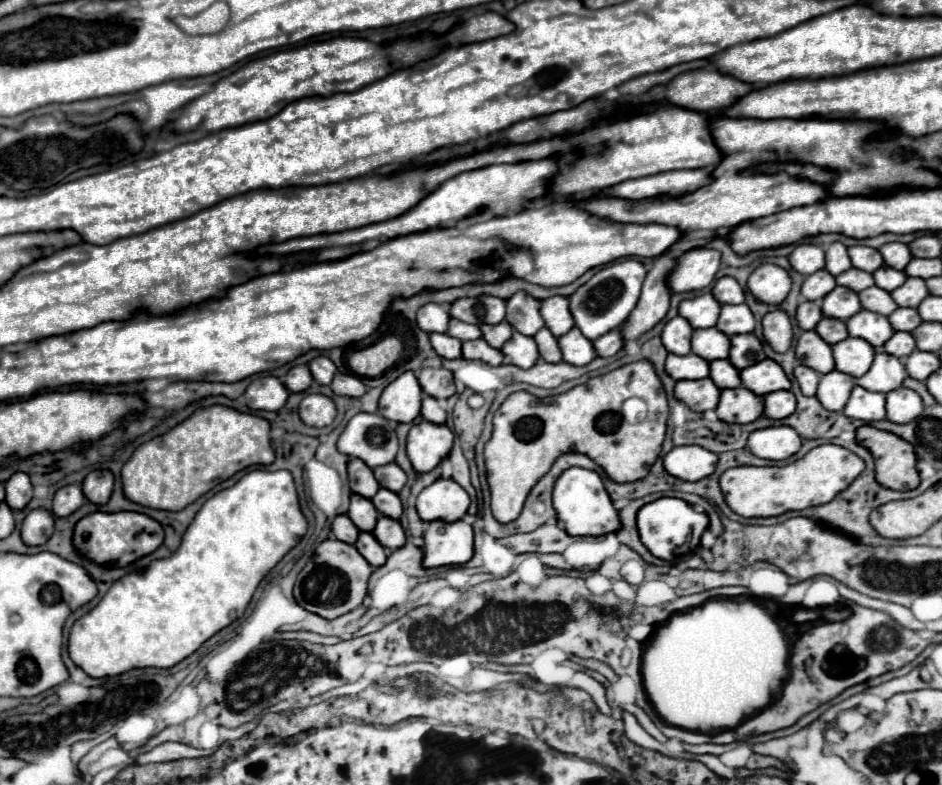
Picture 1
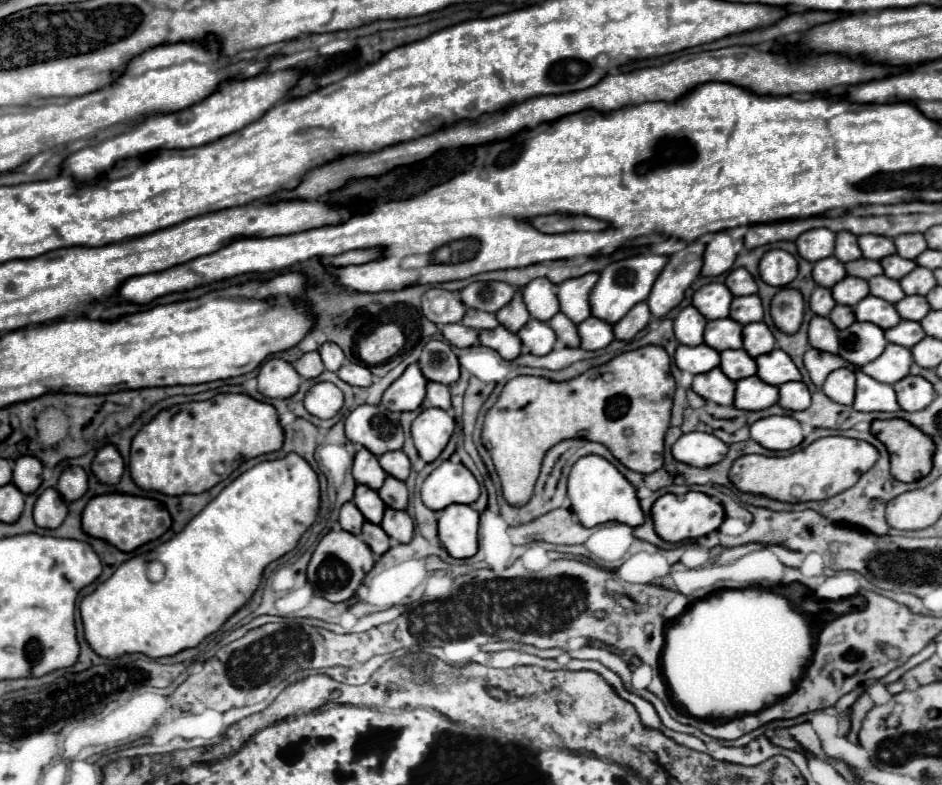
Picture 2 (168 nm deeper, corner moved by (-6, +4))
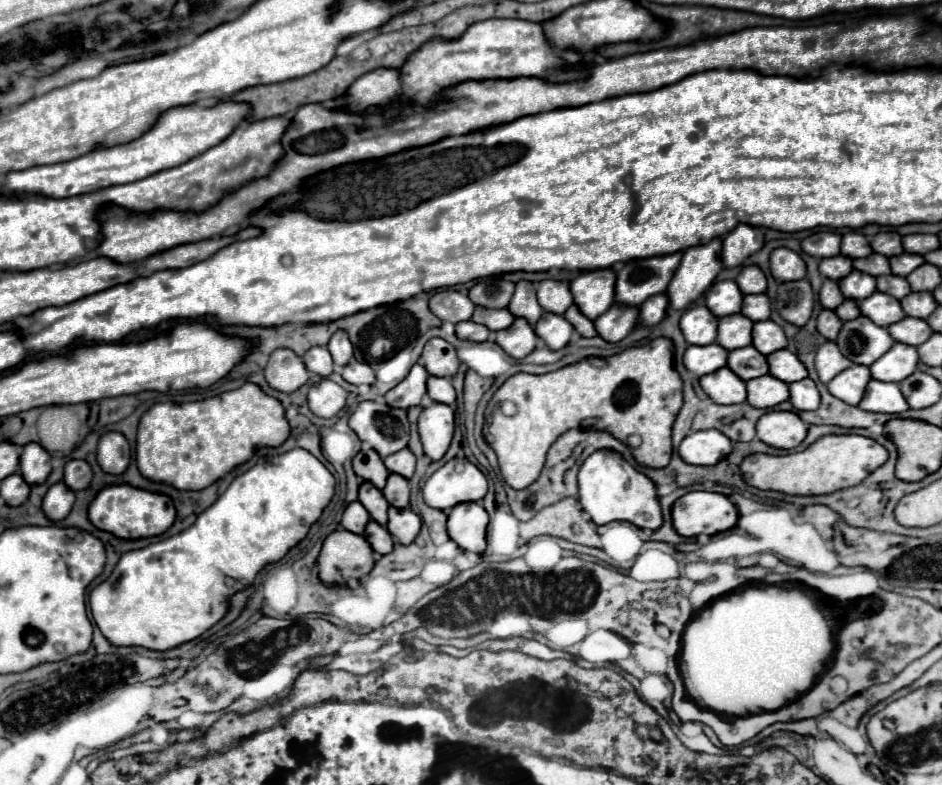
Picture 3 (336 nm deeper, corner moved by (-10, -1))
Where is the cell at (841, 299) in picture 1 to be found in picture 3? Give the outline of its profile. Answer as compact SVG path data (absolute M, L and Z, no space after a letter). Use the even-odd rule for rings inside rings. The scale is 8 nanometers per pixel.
M853 270L851 274L847 274L847 278L841 278L839 286L841 286L843 296L853 298L853 300L863 300L877 290L875 278L871 278L871 274L863 274L859 270Z

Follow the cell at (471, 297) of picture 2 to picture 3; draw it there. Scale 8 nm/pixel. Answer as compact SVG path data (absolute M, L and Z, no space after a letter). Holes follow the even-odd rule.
M487 278L487 280L479 280L469 290L469 298L477 306L507 308L507 304L513 296L513 290L515 290L513 282L507 282L507 280L501 280L501 278Z

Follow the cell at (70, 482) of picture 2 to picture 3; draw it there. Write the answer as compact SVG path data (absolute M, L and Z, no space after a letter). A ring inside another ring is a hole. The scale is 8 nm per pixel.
M69 460L65 464L65 478L63 478L63 482L75 492L87 488L89 482L91 482L91 466L85 460Z

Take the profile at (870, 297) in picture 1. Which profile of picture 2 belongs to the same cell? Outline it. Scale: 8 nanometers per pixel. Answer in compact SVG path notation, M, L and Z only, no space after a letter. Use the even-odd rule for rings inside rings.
M885 275L873 277L873 279L869 281L869 289L871 289L871 295L883 297L885 301L891 301L893 305L899 303L899 301L905 297L899 281L893 281L893 279L885 277Z

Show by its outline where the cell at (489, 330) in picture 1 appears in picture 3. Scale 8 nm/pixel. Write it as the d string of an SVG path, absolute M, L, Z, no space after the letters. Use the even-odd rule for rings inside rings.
M521 280L517 282L517 288L515 288L515 294L509 302L509 312L513 316L521 316L521 318L527 318L529 324L535 324L539 320L539 316L543 314L543 308L539 306L537 302L537 294L533 290L533 284L527 282L527 280Z

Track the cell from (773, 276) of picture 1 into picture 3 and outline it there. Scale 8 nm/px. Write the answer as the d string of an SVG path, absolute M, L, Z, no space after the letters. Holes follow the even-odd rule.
M777 248L771 254L771 274L779 282L789 282L789 280L801 280L807 272L807 266L803 258L789 250L789 248Z

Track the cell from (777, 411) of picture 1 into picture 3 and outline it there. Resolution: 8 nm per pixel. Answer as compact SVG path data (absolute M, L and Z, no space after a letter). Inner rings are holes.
M803 378L799 382L789 384L791 402L797 410L817 410L819 408L819 390L811 378Z

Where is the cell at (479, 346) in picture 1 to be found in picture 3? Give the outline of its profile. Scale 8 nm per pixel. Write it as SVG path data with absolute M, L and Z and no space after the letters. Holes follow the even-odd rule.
M515 318L515 322L505 328L505 330L499 330L497 332L497 340L495 340L509 356L521 360L525 358L527 354L531 354L531 350L537 348L539 344L539 338L533 330L533 326L525 320L525 318Z

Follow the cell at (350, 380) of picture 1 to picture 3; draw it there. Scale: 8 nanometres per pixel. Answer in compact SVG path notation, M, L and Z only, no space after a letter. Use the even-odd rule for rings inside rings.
M355 358L347 364L347 366L341 366L339 368L339 374L351 382L351 384L373 384L375 382L375 372L371 370L369 364L365 362L357 362Z

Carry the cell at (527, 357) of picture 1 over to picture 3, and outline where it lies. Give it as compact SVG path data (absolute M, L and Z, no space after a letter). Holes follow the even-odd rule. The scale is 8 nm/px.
M545 312L539 318L539 322L535 324L535 332L539 338L545 340L545 344L551 350L561 350L569 342L569 338L573 334L573 326L561 314L547 314Z

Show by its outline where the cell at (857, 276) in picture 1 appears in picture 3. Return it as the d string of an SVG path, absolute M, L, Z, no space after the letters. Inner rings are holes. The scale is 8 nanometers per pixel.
M875 252L871 256L867 256L867 258L855 258L853 268L861 270L861 272L867 272L871 276L883 276L883 274L891 272L889 258L883 258L881 254L875 254Z

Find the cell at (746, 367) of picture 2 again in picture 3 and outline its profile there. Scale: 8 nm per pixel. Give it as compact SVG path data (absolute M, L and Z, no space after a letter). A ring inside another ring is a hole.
M745 346L745 348L739 348L739 350L731 350L727 366L745 382L769 372L767 358L763 354L759 354L759 350L755 350L755 346Z

